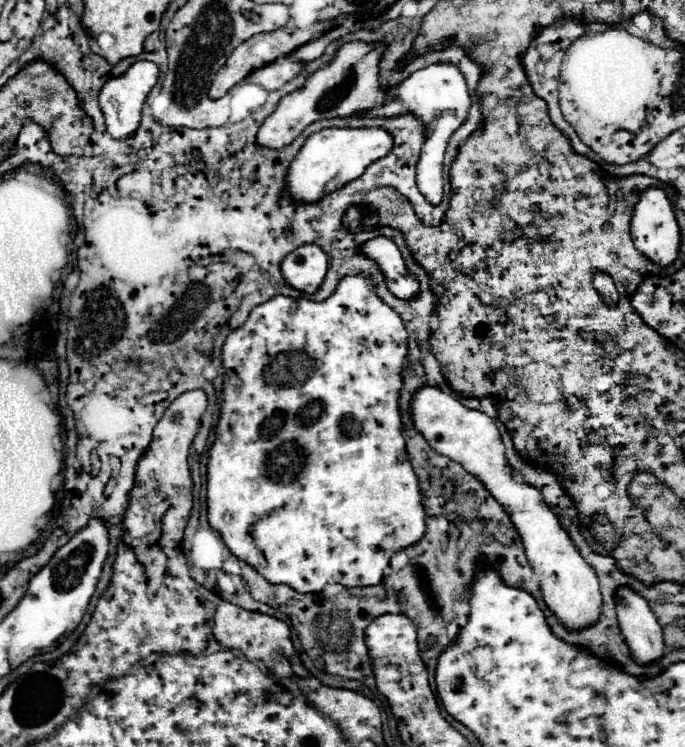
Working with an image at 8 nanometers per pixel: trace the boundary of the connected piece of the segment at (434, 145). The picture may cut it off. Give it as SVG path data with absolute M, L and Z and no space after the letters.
M349 41L343 43L327 67L317 69L305 81L305 85L293 93L287 93L273 115L259 127L257 141L271 149L281 149L295 141L301 131L319 119L349 117L367 113L371 117L395 117L395 113L415 113L423 117L427 125L427 137L417 163L417 187L419 191L437 205L443 197L443 159L451 135L465 123L471 107L469 89L465 77L455 63L433 63L409 75L403 83L385 89L379 81L379 63L387 49L387 43Z

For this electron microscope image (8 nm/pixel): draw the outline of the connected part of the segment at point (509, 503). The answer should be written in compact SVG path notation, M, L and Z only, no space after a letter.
M425 387L415 393L413 421L419 433L427 437L427 443L445 457L461 463L465 471L475 475L485 489L505 507L509 519L521 535L529 565L541 579L541 593L547 607L569 629L583 629L601 613L601 591L593 567L581 557L579 549L571 541L567 529L561 525L553 509L543 501L541 491L517 477L505 457L505 445L495 421L477 411L465 407L455 397L443 393L439 387Z

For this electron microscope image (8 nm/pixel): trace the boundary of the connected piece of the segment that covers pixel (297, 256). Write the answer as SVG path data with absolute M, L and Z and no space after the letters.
M307 243L297 247L283 259L281 273L291 287L305 293L315 293L325 279L327 265L327 253L319 245Z

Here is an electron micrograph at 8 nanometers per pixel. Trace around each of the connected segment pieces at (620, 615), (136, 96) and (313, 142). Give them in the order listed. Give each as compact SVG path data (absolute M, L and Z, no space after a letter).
M629 585L615 591L615 609L621 633L639 665L647 665L665 653L661 625L647 601Z
M137 61L129 67L129 71L125 75L115 77L115 79L107 81L107 85L103 85L103 89L99 91L99 103L101 103L103 115L105 115L105 125L107 125L107 131L111 137L129 139L135 135L135 131L139 129L145 97L149 95L149 91L157 83L157 77L159 77L159 69L155 63Z
M345 127L321 129L313 133L297 153L287 173L287 193L295 193L299 201L319 201L323 193L331 193L345 183L357 179L367 165L385 157L393 149L393 135L381 127Z

